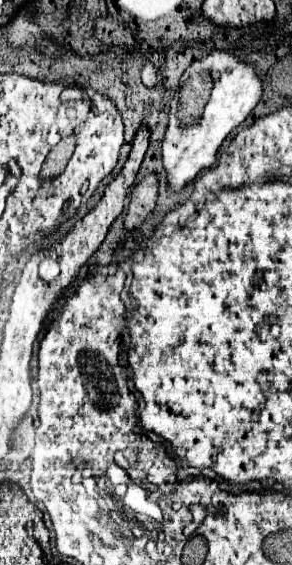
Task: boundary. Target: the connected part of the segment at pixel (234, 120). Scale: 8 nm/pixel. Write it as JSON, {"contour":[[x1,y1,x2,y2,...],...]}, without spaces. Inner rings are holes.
{"contour":[[215,51,195,63,213,63,213,71,219,77,215,79,209,101,195,125,181,127,181,121,177,117,177,107,173,105,171,109,171,119,161,151,163,151,163,167,167,171,167,179,173,191,181,191,187,185,187,181,195,179,199,171,209,169,215,163,217,151,225,141,225,137,249,117,249,113,255,109,255,105,263,95,263,81,255,71,255,65,249,61,241,61,235,55]]}

